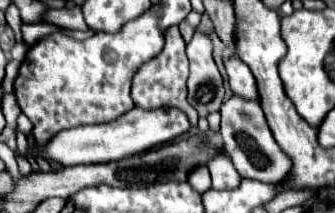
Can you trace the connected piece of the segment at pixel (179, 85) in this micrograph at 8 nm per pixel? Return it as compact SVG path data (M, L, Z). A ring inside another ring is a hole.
M169 27L165 31L165 47L163 51L147 61L139 71L137 75L133 77L133 89L131 89L131 97L135 101L137 107L143 107L143 109L155 109L155 107L165 107L165 105L173 105L173 107L179 107L181 111L187 113L189 121L193 127L197 127L197 111L193 109L193 105L189 105L187 101L187 75L189 75L189 65L187 65L187 55L185 55L185 41L179 33L179 27Z

